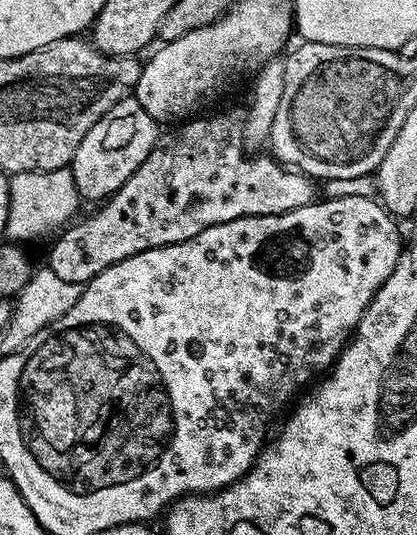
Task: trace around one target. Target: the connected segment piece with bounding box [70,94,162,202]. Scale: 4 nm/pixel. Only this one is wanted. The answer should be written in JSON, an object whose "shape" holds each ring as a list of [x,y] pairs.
{"shape":[[[135,95],[125,96],[110,110],[106,110],[106,114],[102,114],[102,118],[98,118],[98,122],[94,122],[94,126],[90,126],[86,138],[82,138],[70,165],[74,186],[78,190],[81,201],[103,202],[113,196],[130,179],[134,170],[138,170],[138,166],[142,166],[142,162],[146,162],[146,158],[156,148],[156,142],[162,135],[160,128],[161,125],[154,118],[150,118],[150,114],[146,114],[146,110],[142,110],[142,102],[138,102]]]}

